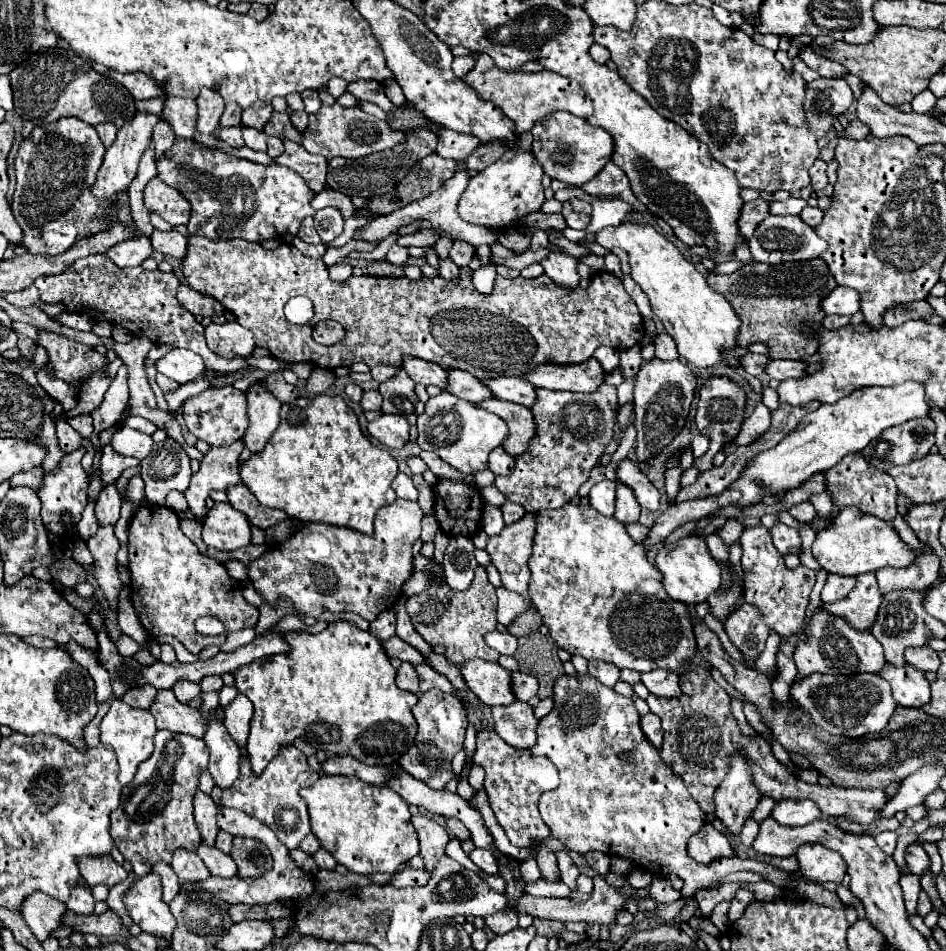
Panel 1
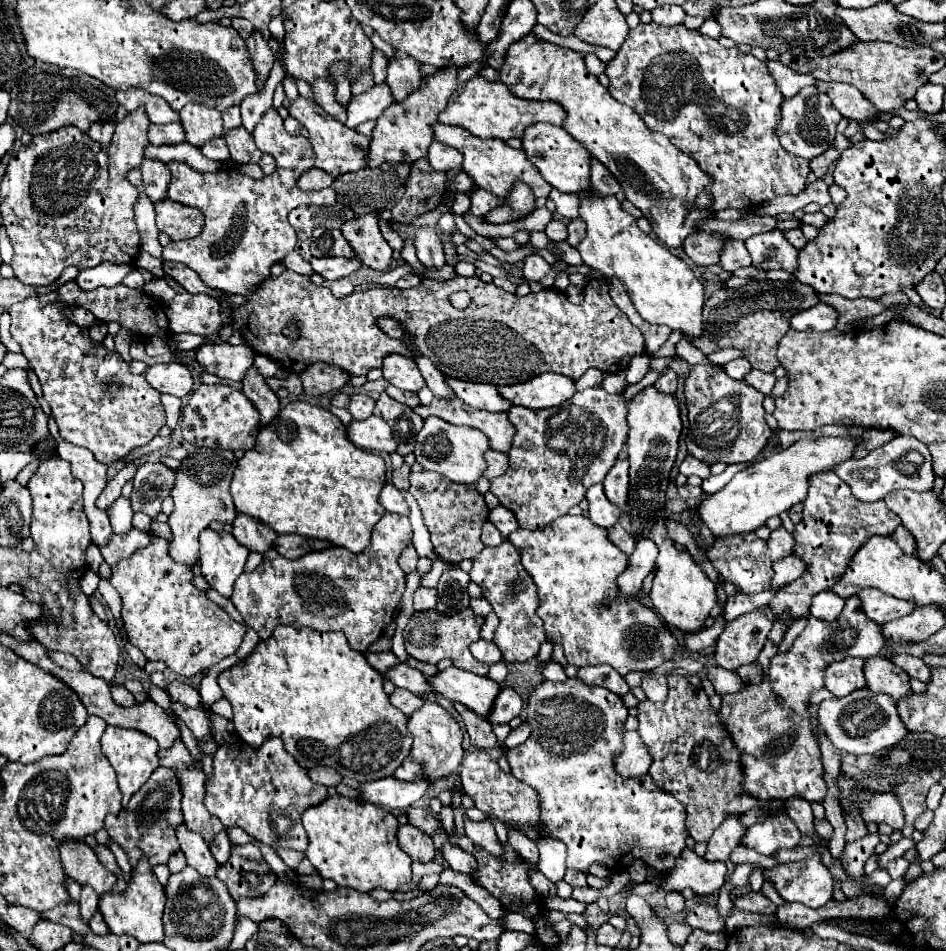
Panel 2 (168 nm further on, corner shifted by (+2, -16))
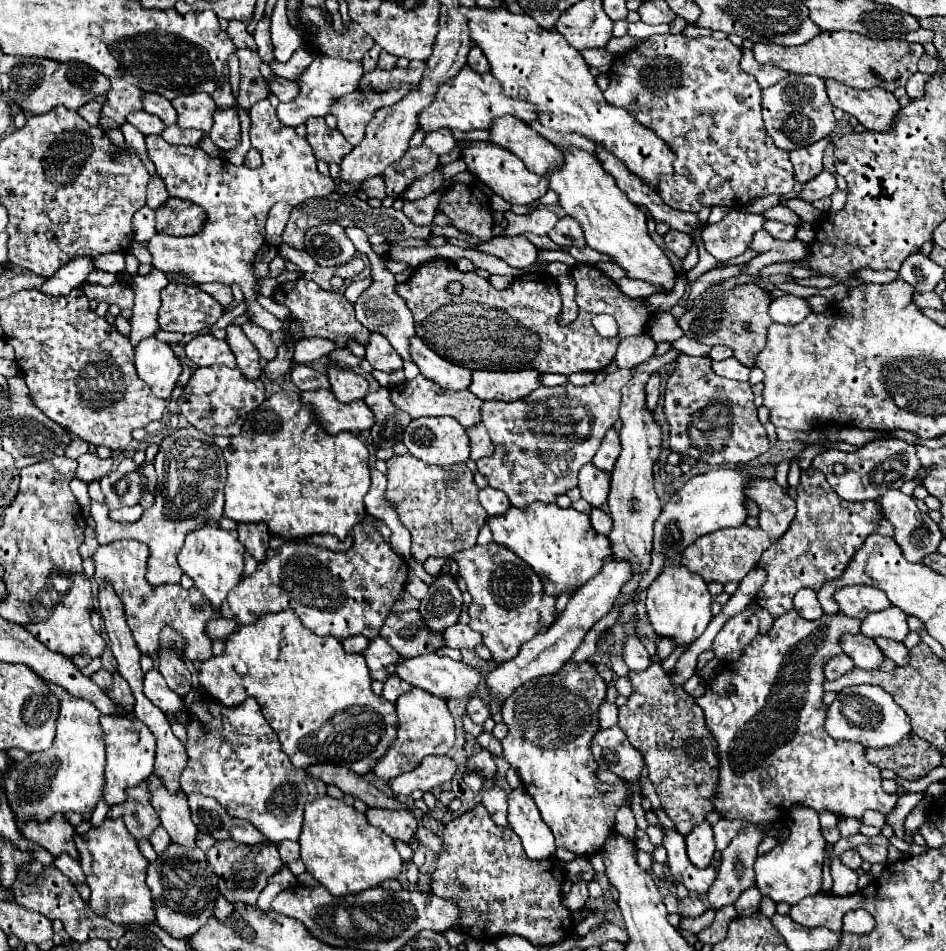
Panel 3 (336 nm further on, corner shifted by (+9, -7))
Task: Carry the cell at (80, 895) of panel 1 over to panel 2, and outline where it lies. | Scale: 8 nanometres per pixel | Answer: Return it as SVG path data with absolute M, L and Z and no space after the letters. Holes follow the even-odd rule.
M87 884L81 886L81 900L79 900L79 908L81 908L81 916L85 922L89 922L89 918L93 916L93 912L97 910L97 902L99 896L93 892L93 888L89 888Z

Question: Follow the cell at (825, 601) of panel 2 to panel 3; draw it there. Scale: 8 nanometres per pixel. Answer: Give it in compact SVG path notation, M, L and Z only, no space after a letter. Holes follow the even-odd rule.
M804 587L802 591L798 591L798 595L794 597L794 609L800 611L804 619L818 619L824 613L818 603L816 591L810 587Z

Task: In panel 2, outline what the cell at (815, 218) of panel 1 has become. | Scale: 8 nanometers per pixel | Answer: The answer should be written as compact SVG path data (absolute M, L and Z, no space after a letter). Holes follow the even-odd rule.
M795 228L795 230L787 230L787 232L783 232L783 236L789 240L789 244L793 244L797 250L801 250L805 244L807 244L807 240L805 240L805 236L803 236L803 232L801 232L801 228Z

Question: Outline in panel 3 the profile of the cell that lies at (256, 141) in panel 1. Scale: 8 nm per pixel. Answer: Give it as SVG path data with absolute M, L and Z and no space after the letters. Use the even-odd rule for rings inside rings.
M236 107L218 109L214 113L214 127L208 137L224 151L230 151L240 145L240 119Z

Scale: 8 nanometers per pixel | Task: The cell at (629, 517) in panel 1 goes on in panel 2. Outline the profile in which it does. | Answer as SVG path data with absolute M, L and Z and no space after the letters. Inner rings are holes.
M617 458L615 466L607 472L603 486L605 486L605 494L607 498L619 506L619 510L623 514L629 512L629 504L627 504L627 490L629 490L629 462Z

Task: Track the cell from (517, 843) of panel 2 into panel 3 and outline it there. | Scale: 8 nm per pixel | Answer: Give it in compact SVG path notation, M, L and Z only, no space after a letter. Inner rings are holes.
M490 787L486 791L482 791L482 805L488 809L492 821L500 827L510 827L508 819L506 819L506 811L508 811L508 797L506 791L500 787Z

